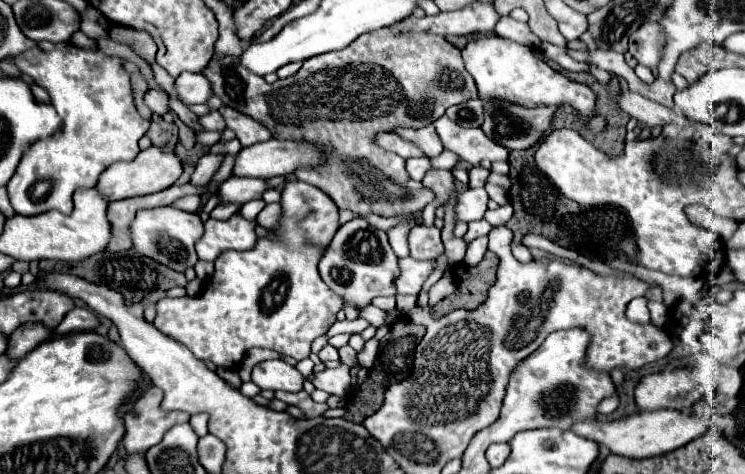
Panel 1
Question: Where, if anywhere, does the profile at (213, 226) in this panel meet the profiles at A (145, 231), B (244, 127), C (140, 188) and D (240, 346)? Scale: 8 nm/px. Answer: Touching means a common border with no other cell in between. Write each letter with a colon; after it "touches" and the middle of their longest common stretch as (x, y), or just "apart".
A: touches (198, 240)
B: apart
C: apart
D: touches (237, 250)

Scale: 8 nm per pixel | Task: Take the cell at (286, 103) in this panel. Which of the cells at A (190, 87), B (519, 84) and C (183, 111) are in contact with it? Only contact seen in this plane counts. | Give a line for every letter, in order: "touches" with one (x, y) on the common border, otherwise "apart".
A: touches (209, 81)
B: touches (470, 74)
C: apart

